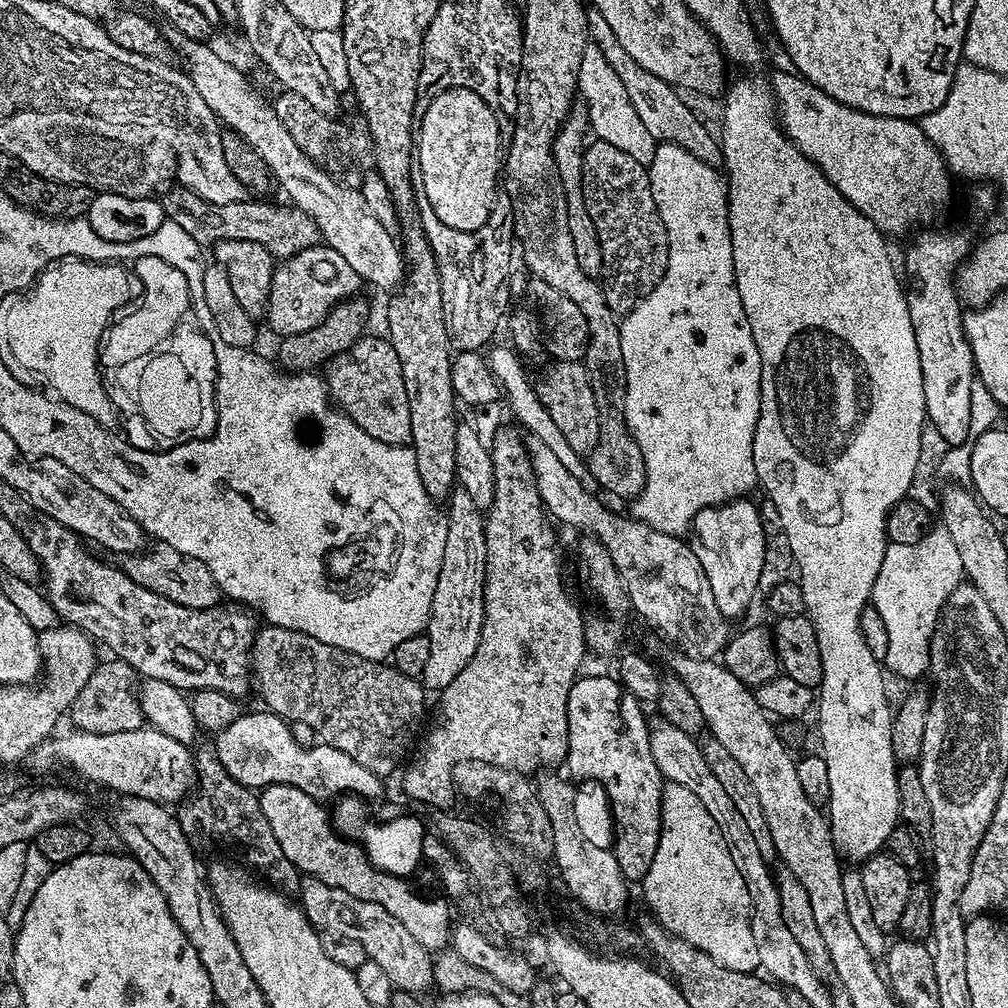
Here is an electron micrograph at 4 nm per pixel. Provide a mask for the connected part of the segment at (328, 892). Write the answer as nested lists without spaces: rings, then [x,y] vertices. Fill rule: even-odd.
[[[304,876],[303,879],[301,879],[298,885],[298,893],[299,892],[299,903],[302,905],[305,914],[307,914],[308,920],[312,924],[312,927],[317,930],[323,930],[325,933],[331,934],[333,936],[341,936],[342,938],[354,938],[354,942],[360,943],[360,945],[362,946],[362,950],[366,950],[366,954],[368,955],[369,960],[378,962],[378,966],[382,966],[382,971],[384,971],[385,974],[389,976],[393,989],[402,992],[411,992],[413,994],[424,994],[424,991],[426,991],[428,987],[433,987],[433,953],[424,948],[422,946],[422,942],[418,942],[418,938],[414,938],[414,934],[410,934],[410,930],[406,930],[406,926],[402,926],[402,922],[398,922],[398,918],[394,918],[394,914],[389,914],[386,909],[384,909],[382,906],[377,906],[377,904],[374,902],[362,902],[362,898],[354,898],[354,894],[346,894],[346,890],[338,890],[338,886],[326,886],[326,882],[318,882],[318,878],[314,878],[313,876]]]

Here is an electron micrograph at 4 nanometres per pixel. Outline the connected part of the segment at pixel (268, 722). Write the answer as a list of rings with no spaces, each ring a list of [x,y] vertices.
[[[269,710],[261,711],[245,711],[226,730],[215,733],[214,751],[230,778],[253,790],[263,790],[271,784],[294,786],[321,802],[332,802],[346,795],[373,802],[383,794],[385,781],[361,763],[323,742],[317,742],[313,748],[299,744],[291,723]]]

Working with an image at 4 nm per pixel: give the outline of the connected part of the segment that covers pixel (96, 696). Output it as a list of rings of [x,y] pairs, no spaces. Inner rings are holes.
[[[108,658],[105,664],[104,661],[97,663],[94,674],[90,674],[86,685],[82,686],[81,693],[74,698],[70,709],[71,716],[75,729],[90,734],[116,734],[123,730],[138,730],[145,727],[146,721],[140,705],[140,680],[132,669],[132,665],[115,658]]]

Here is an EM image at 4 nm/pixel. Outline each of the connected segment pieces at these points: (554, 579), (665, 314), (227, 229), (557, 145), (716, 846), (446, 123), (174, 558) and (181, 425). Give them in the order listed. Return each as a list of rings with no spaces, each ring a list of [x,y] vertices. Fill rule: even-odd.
[[[500,428],[496,432],[496,437],[490,440],[490,451],[494,462],[494,502],[486,510],[484,522],[484,533],[486,534],[486,578],[484,579],[484,621],[482,622],[482,634],[478,642],[478,650],[474,650],[474,658],[466,662],[462,669],[462,674],[450,682],[450,686],[439,689],[440,709],[436,712],[436,725],[428,732],[428,737],[424,740],[424,753],[409,766],[404,772],[404,792],[412,800],[424,804],[428,799],[432,799],[436,804],[444,804],[454,793],[452,783],[452,767],[460,763],[461,760],[481,760],[494,766],[512,768],[515,772],[532,774],[532,771],[541,764],[544,770],[548,770],[551,764],[563,765],[568,759],[568,699],[570,698],[570,685],[568,680],[564,680],[564,648],[548,648],[548,644],[532,644],[532,624],[540,628],[560,628],[564,632],[564,620],[572,620],[572,608],[577,604],[573,600],[570,604],[564,604],[564,594],[567,592],[566,582],[560,577],[560,552],[556,549],[556,532],[553,521],[550,519],[538,494],[536,485],[536,475],[532,469],[532,463],[528,457],[528,445],[525,437],[519,436],[512,428]]]
[[[657,143],[654,158],[646,166],[650,178],[650,190],[654,198],[654,206],[658,206],[658,214],[664,223],[668,239],[668,265],[654,290],[634,306],[619,321],[620,341],[622,342],[622,362],[626,362],[626,406],[624,417],[628,423],[630,434],[638,442],[638,450],[642,450],[642,458],[646,466],[646,482],[640,495],[631,501],[630,512],[635,519],[649,524],[654,530],[662,530],[662,534],[683,537],[691,529],[692,519],[704,508],[714,504],[724,504],[727,500],[738,500],[749,495],[748,491],[757,487],[758,481],[754,470],[754,434],[758,426],[760,413],[760,383],[762,382],[762,358],[758,354],[758,346],[754,346],[754,338],[750,334],[750,322],[746,318],[746,310],[742,310],[742,298],[738,298],[738,286],[734,278],[734,254],[730,240],[730,222],[728,221],[728,186],[723,175],[716,173],[711,164],[702,162],[702,158],[694,158],[690,150],[677,144]]]
[[[176,186],[173,189],[173,192],[165,191],[162,196],[165,217],[178,222],[178,226],[182,226],[190,238],[194,238],[194,242],[201,246],[215,246],[219,240],[258,242],[258,246],[265,248],[277,261],[283,262],[321,243],[320,231],[314,218],[310,218],[310,214],[301,208],[275,208],[272,204],[259,204],[256,198],[245,198],[229,204],[211,204],[187,188]]]
[[[573,103],[567,118],[556,133],[556,140],[552,144],[552,156],[556,160],[556,173],[560,176],[560,185],[564,187],[564,196],[568,200],[568,225],[574,238],[574,250],[578,254],[578,266],[586,270],[588,276],[599,277],[603,273],[604,263],[600,253],[600,244],[596,241],[596,232],[590,222],[590,214],[584,205],[580,185],[580,167],[589,136],[588,110],[583,103]]]
[[[665,783],[660,845],[654,854],[654,862],[650,862],[650,870],[644,875],[642,887],[645,902],[656,911],[653,912],[655,919],[661,921],[670,934],[690,942],[690,946],[710,954],[714,962],[730,970],[755,973],[760,968],[758,946],[754,946],[754,932],[750,930],[750,896],[744,891],[742,874],[738,874],[738,866],[734,866],[734,858],[730,858],[730,850],[726,850],[726,842],[722,842],[714,818],[710,818],[706,806],[702,806],[686,786]]]
[[[447,88],[446,91],[440,92],[438,95],[435,96],[435,98],[433,98],[431,100],[431,102],[427,106],[426,114],[424,114],[420,118],[420,121],[418,124],[418,139],[416,142],[416,166],[417,166],[417,169],[419,172],[419,174],[418,174],[419,181],[420,181],[420,178],[422,180],[422,186],[420,185],[420,188],[421,188],[423,197],[425,194],[425,196],[431,206],[431,208],[429,208],[431,215],[438,217],[438,219],[441,222],[443,222],[444,225],[450,226],[451,229],[458,230],[459,232],[473,232],[476,229],[480,229],[481,226],[484,225],[488,221],[489,215],[492,213],[492,211],[495,211],[495,208],[496,208],[496,204],[494,204],[494,202],[496,200],[496,188],[497,188],[497,192],[498,192],[498,187],[500,184],[500,173],[502,170],[502,140],[501,140],[501,144],[500,144],[500,126],[498,124],[498,120],[497,120],[493,110],[490,107],[492,107],[491,103],[487,100],[482,99],[481,96],[479,94],[477,94],[476,91],[466,90],[465,88]]]
[[[153,543],[143,550],[123,557],[122,567],[138,586],[146,586],[146,590],[154,590],[154,594],[162,594],[170,598],[170,602],[178,602],[178,606],[186,606],[190,610],[206,610],[215,608],[221,603],[222,591],[218,582],[214,582],[214,574],[210,574],[206,562],[198,562],[198,558],[190,558],[185,552],[174,550],[169,544]]]
[[[140,256],[134,271],[144,297],[133,312],[125,311],[107,329],[100,346],[104,389],[122,417],[122,428],[128,431],[127,443],[135,448],[163,450],[191,440],[207,440],[216,429],[216,355],[213,337],[200,329],[201,317],[192,304],[186,274],[153,256]]]

